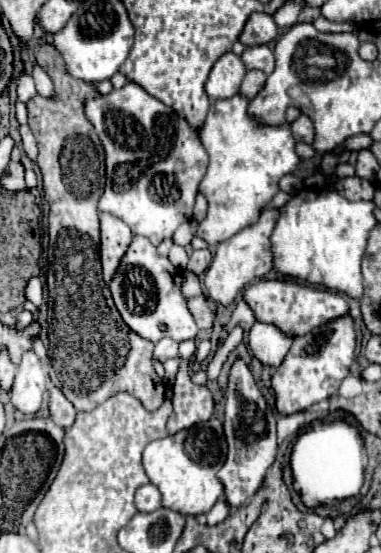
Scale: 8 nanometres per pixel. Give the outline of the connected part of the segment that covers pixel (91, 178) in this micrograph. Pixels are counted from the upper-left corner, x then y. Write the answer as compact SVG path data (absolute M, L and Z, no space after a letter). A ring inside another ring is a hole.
M42 44L38 66L52 78L56 98L32 98L28 102L28 124L38 140L38 168L44 178L44 196L50 204L50 246L54 252L56 296L50 322L52 382L64 392L76 410L94 410L118 392L136 396L148 412L164 402L166 384L152 368L154 344L144 338L128 338L130 330L114 306L112 294L104 284L98 246L98 198L104 192L104 148L84 114L84 102L100 96L96 86L84 84L68 74L62 56L54 46ZM68 376L68 386L66 386Z

